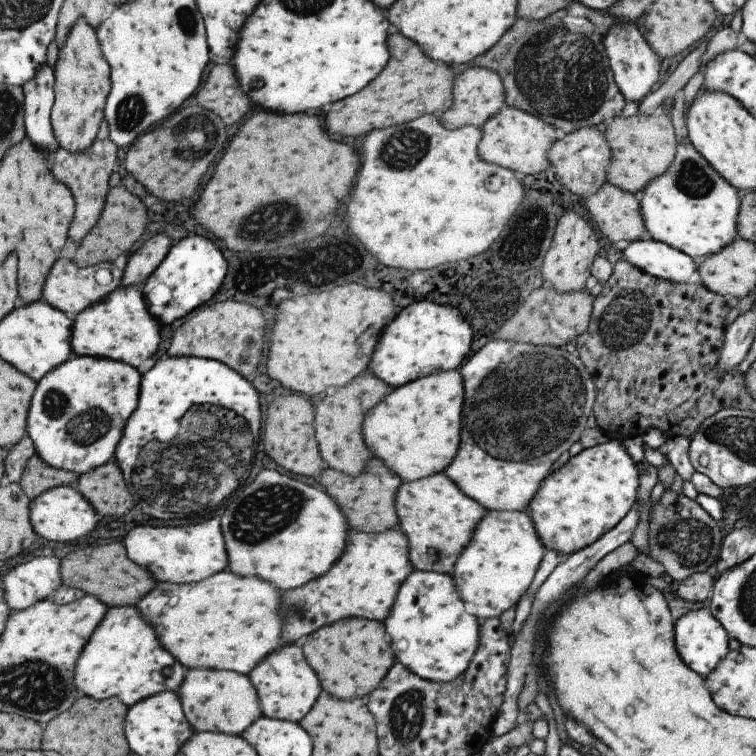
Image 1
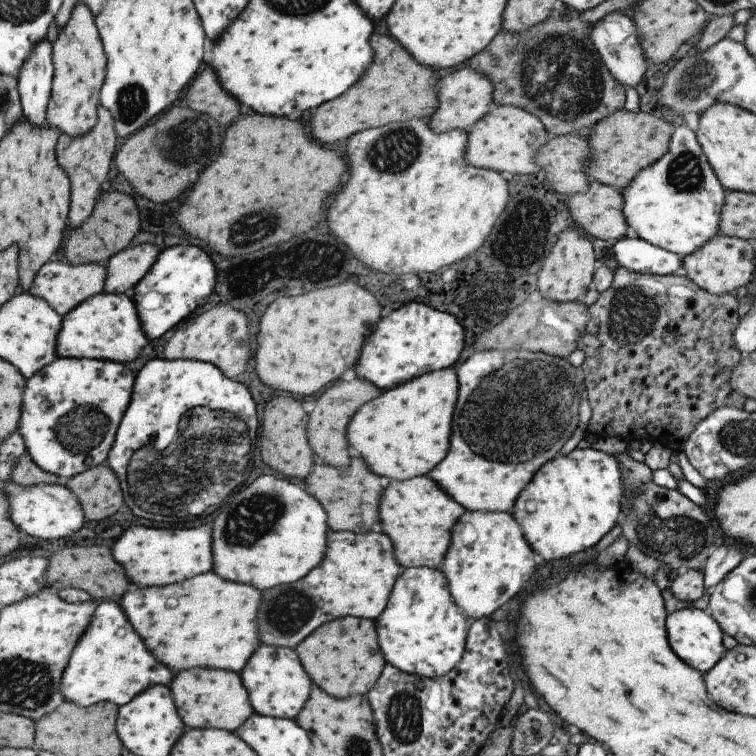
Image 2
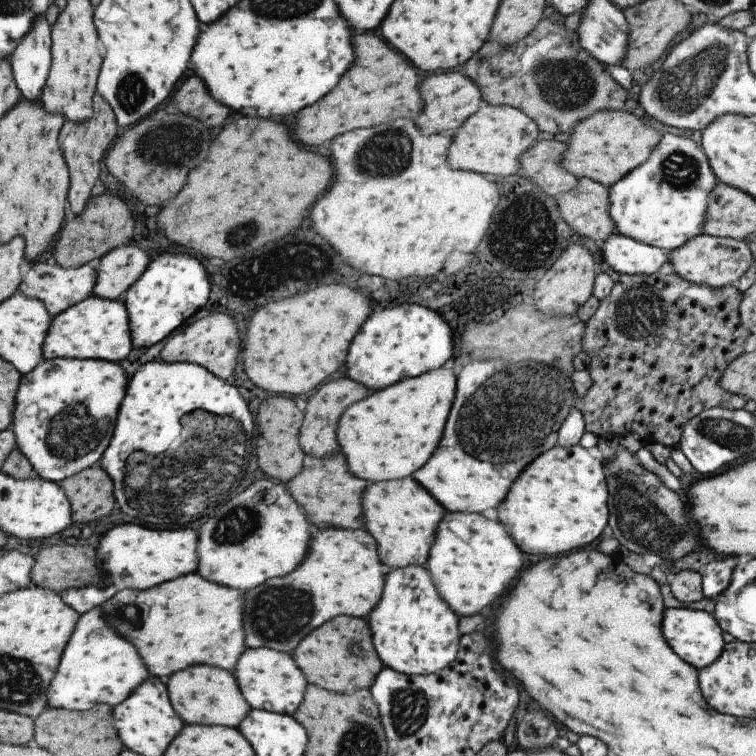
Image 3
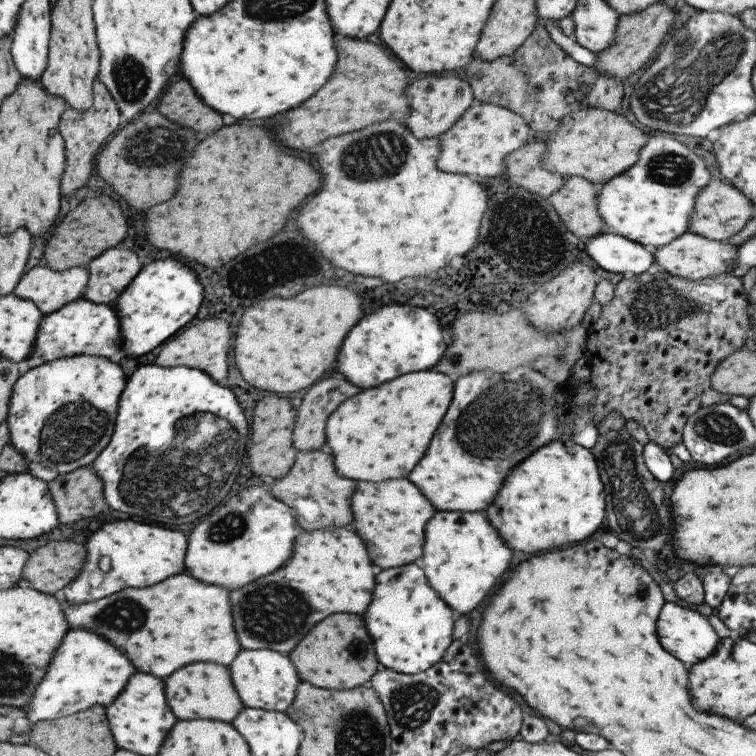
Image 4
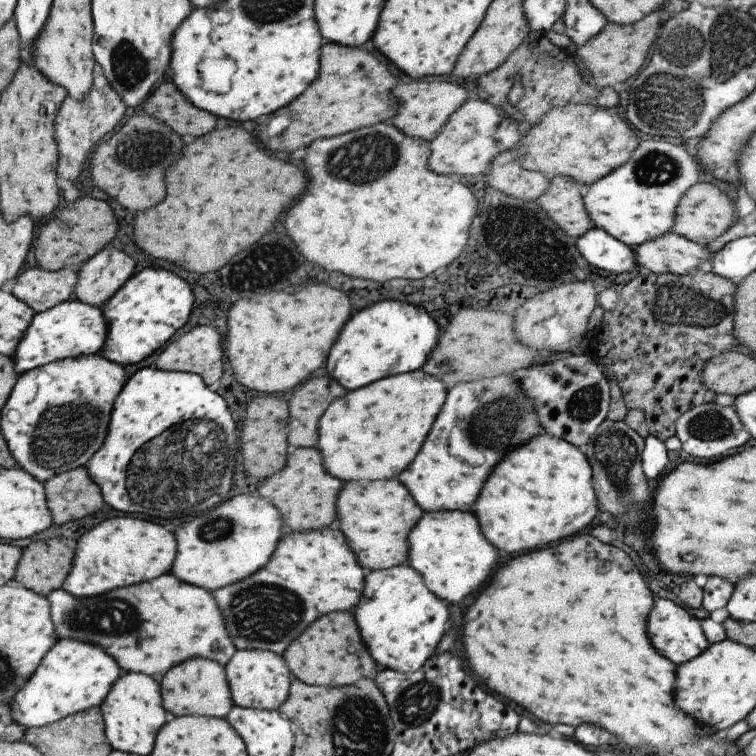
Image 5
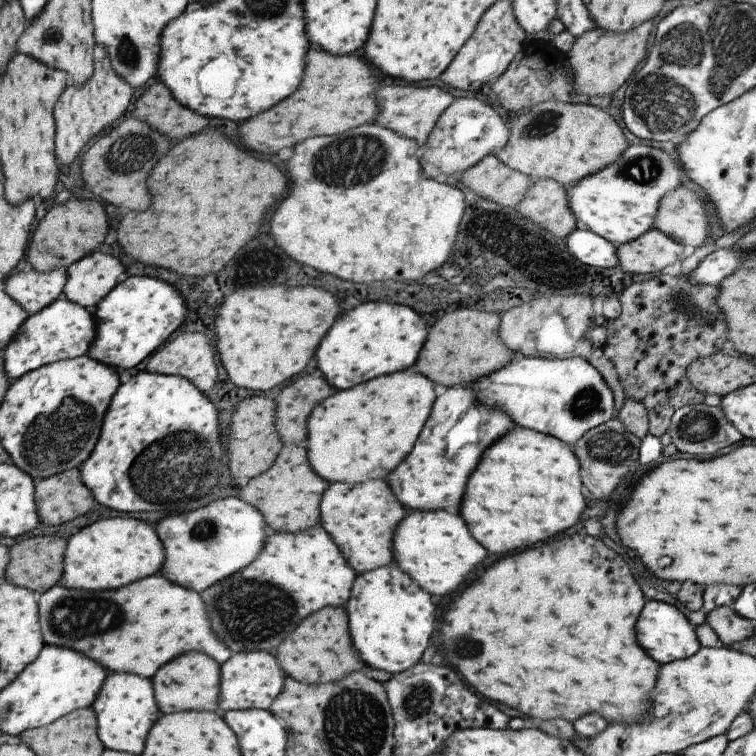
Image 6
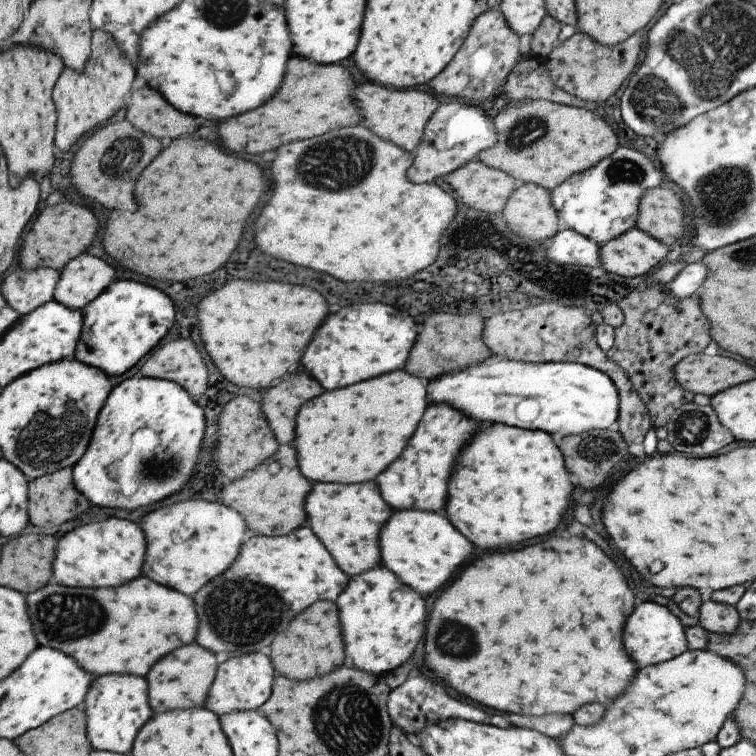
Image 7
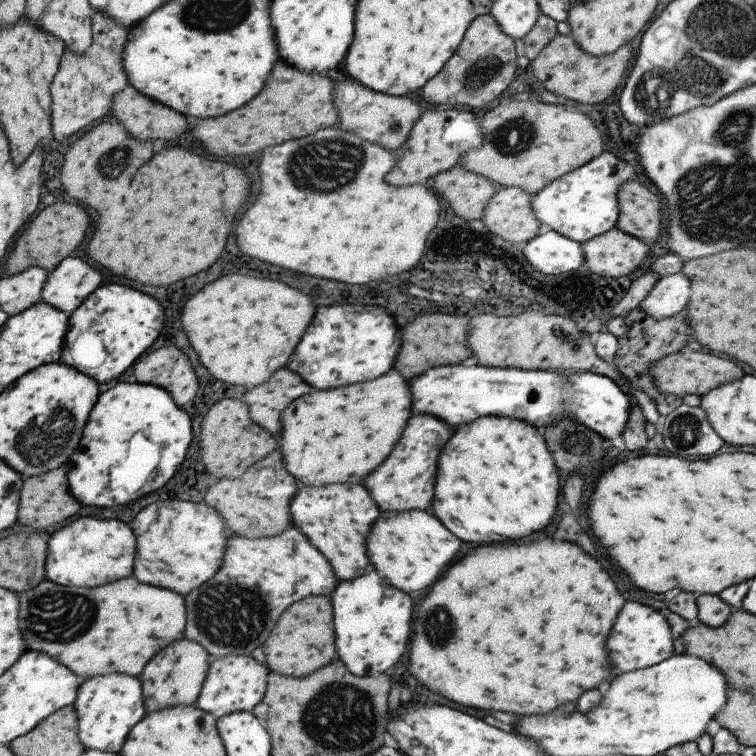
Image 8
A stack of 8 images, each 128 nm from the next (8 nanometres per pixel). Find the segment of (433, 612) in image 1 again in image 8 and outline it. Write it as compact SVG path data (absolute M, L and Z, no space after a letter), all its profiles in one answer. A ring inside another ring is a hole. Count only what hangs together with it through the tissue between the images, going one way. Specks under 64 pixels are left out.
M375 570L351 580L337 581L329 594L333 608L334 650L347 672L355 676L383 673L393 667L407 650L411 598L395 590Z

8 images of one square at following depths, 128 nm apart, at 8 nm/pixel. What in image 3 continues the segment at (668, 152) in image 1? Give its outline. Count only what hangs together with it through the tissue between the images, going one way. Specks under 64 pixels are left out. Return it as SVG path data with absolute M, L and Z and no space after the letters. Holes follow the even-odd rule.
M595 111L578 120L569 130L566 150L561 153L559 166L573 177L590 178L607 189L638 164L645 162L660 138L655 128L632 114L624 111Z

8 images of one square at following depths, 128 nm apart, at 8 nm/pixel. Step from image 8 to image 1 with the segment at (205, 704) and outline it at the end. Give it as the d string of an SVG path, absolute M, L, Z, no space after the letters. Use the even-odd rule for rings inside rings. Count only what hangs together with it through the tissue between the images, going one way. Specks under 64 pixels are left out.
M285 643L265 655L247 674L256 690L262 715L297 722L313 706L321 688L313 669L304 659L300 643Z

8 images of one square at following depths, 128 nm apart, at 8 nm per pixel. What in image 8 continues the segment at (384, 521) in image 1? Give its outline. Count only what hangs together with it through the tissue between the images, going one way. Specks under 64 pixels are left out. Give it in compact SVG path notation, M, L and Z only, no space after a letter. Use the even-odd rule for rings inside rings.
M276 448L271 454L253 463L240 477L219 478L218 482L207 488L202 502L219 513L233 535L246 539L270 537L291 525L287 508L298 482L283 470L279 454Z

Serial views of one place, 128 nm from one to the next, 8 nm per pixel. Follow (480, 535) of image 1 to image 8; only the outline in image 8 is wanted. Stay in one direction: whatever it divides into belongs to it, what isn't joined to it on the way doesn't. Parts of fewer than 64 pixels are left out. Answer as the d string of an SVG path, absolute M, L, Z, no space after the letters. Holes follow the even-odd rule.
M429 511L381 512L364 542L373 570L401 592L425 590L457 558L461 542Z

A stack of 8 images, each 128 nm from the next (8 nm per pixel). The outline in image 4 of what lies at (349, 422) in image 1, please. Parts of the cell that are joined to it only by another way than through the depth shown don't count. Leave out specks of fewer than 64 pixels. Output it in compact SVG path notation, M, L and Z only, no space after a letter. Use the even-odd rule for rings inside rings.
M321 378L309 386L297 406L292 428L292 445L297 451L316 451L323 442L325 418L349 396L359 390L341 378Z

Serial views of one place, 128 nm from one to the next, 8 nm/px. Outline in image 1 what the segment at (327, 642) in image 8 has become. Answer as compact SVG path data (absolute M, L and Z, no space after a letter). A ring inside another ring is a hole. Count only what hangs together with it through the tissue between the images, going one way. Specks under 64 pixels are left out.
M351 617L336 620L313 631L313 636L308 635L303 639L300 647L304 659L327 694L343 700L365 699L365 694L369 694L379 684L395 661L385 636L382 621Z

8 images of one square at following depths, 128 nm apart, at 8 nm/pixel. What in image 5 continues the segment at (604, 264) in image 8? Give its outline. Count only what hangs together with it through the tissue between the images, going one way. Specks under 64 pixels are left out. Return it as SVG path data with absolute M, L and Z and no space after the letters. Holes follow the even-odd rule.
M671 231L632 247L632 253L636 265L656 275L684 275L697 267L706 267L713 254Z

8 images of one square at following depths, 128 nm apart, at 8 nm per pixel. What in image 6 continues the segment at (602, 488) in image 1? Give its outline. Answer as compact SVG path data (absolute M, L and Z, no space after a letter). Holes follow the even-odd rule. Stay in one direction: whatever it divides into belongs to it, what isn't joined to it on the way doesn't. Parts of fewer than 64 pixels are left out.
M515 425L497 437L489 448L485 448L465 481L463 496L456 512L463 519L473 540L479 542L489 554L523 550L525 546L543 542L577 522L581 510L585 508L581 496L579 467L571 448L563 441Z

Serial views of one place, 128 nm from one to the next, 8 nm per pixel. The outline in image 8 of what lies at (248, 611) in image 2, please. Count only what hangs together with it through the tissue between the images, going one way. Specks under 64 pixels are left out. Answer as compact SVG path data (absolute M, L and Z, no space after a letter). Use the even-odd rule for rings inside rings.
M131 576L115 580L111 584L103 584L99 588L65 588L43 580L41 584L18 593L17 598L19 598L18 627L25 650L49 654L51 658L55 658L59 664L63 664L82 679L113 673L138 677L145 662L155 654L155 650L163 648L163 636L165 644L183 638L185 626L183 598L173 594L173 591L169 592L169 589L161 590L161 587L153 588L139 584ZM63 596L69 596L69 604L63 602Z

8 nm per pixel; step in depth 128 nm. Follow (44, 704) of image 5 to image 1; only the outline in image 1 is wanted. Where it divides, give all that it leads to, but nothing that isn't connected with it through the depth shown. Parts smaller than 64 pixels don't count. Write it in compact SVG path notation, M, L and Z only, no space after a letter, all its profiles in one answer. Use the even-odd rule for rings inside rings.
M134 605L108 607L85 641L73 669L73 686L83 696L101 701L118 698L126 707L161 691L176 692L185 667L169 656L157 642Z

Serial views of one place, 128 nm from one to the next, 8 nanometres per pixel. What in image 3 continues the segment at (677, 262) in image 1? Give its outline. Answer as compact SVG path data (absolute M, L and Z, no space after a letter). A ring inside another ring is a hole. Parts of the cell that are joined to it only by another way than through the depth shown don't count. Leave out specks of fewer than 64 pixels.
M611 233L599 248L602 259L620 275L650 275L668 262L667 252L623 236Z

